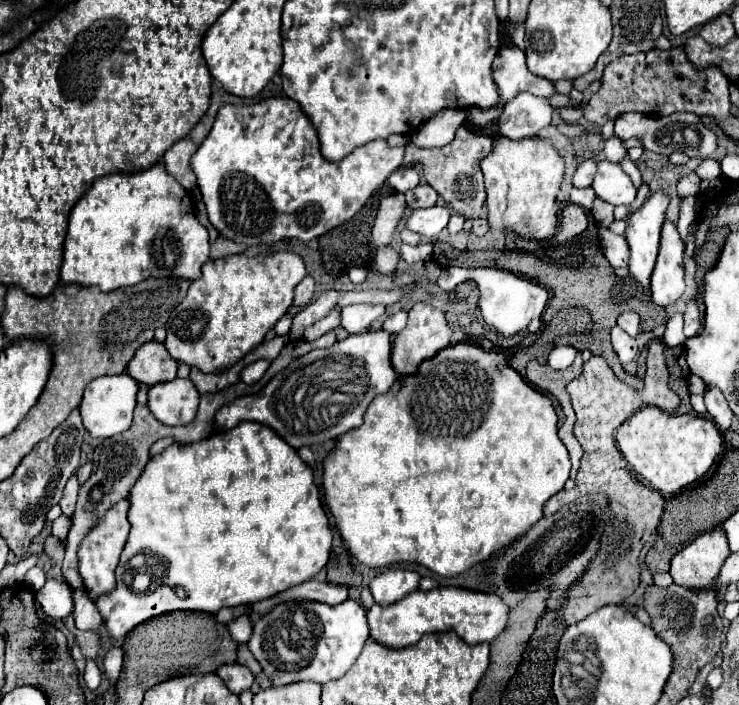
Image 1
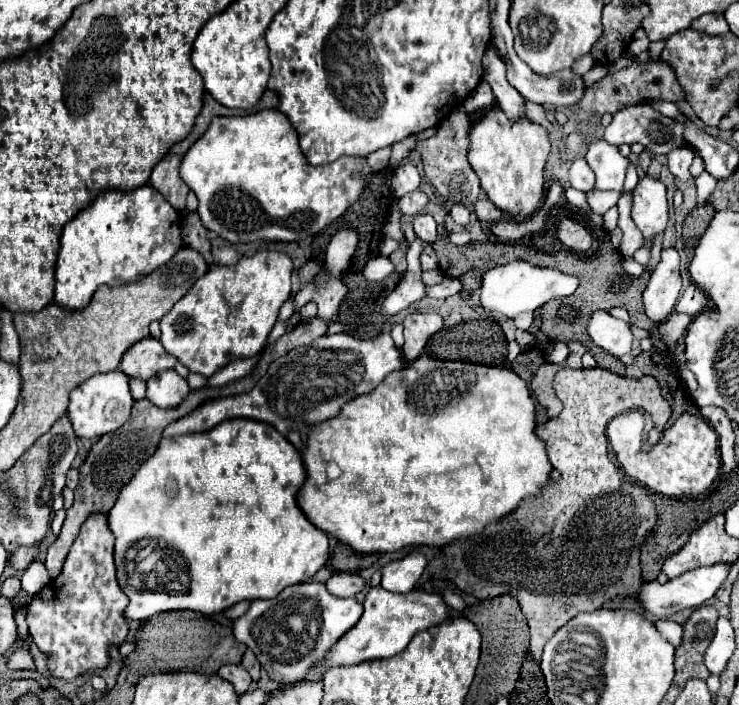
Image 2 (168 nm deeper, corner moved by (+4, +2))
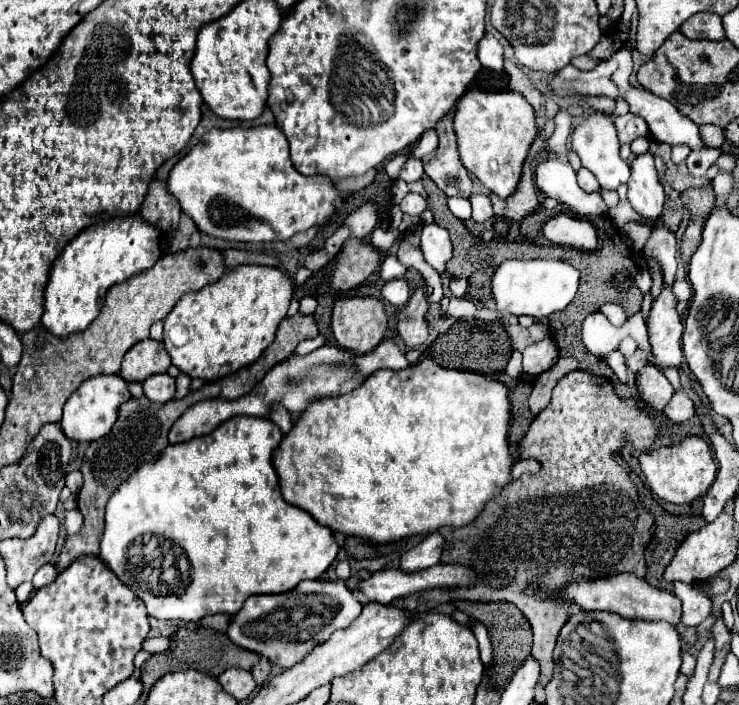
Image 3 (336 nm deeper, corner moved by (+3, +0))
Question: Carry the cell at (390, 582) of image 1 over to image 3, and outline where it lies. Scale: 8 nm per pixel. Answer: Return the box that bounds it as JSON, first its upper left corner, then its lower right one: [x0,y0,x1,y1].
[399,533,443,573]

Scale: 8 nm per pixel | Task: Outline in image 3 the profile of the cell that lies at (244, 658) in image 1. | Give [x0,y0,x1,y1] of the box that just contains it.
[251,657,271,687]

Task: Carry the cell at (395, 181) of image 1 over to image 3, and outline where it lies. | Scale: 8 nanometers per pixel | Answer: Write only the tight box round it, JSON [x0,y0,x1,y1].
[399,159,423,183]

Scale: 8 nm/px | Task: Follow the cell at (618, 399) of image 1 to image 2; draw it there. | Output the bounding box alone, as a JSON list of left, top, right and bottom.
[416,367,670,663]

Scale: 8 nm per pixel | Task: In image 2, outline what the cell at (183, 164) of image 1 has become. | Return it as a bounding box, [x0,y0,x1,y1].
[150,155,188,211]

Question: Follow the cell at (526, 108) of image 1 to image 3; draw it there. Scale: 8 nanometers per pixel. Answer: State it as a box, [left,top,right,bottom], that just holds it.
[479,33,503,71]

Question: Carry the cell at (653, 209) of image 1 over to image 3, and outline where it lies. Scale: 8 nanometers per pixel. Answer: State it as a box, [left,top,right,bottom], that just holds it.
[627,153,665,221]

